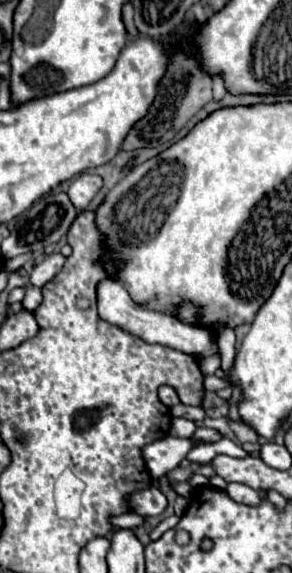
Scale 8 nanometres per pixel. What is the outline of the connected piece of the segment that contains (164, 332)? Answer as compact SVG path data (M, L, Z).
M103 280L97 286L97 302L99 302L99 316L105 322L115 324L115 326L123 328L125 332L129 332L129 334L133 334L133 336L137 336L137 338L141 338L145 342L165 344L165 346L171 346L175 350L183 350L187 354L195 354L199 358L211 356L211 354L215 354L219 350L217 342L215 342L215 338L211 336L209 330L187 326L181 320L177 320L175 316L169 316L165 312L157 312L157 310L149 310L149 308L139 306L129 296L129 292L119 282L115 282L115 280Z

